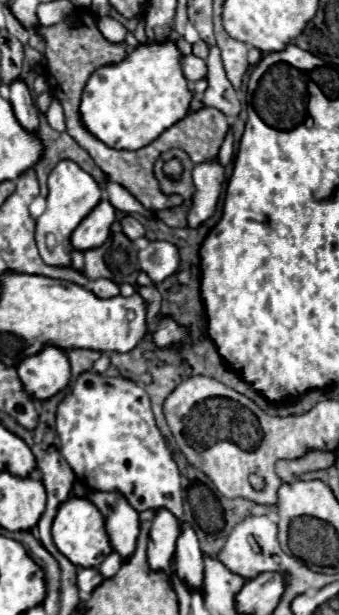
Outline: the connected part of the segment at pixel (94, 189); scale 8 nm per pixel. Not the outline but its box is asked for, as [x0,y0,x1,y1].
[36,160,102,266]

